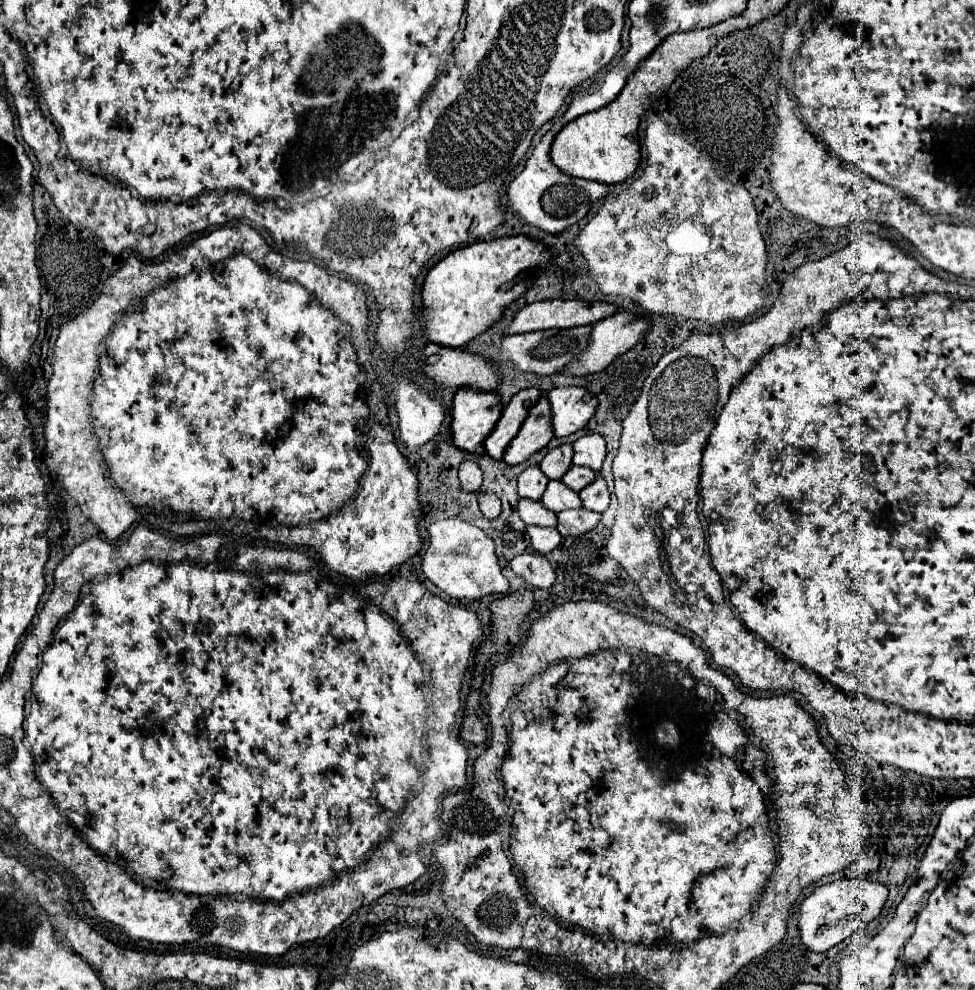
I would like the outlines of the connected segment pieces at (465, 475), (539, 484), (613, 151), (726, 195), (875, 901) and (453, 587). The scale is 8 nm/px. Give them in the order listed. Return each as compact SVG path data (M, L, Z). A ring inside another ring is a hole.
M463 461L461 467L459 467L459 481L461 481L461 487L463 491L473 491L477 493L481 489L481 483L483 483L483 475L479 471L479 467L471 461Z
M535 465L535 467L529 467L525 469L519 479L517 479L517 493L519 497L525 497L525 499L531 499L531 501L539 501L545 487L547 487L547 479L545 475L541 473L541 469Z
M717 25L681 31L669 35L629 77L625 89L619 93L615 101L605 105L595 113L585 113L575 121L567 123L555 137L551 145L551 161L559 171L571 177L581 177L605 185L621 183L629 175L635 173L639 163L639 143L637 143L637 127L639 117L651 107L651 103L667 91L667 87L675 81L677 73L683 71L693 59L707 55L715 47Z
M653 115L647 119L647 129L645 129L645 147L649 151L647 157L647 167L643 169L641 177L637 177L631 185L627 185L619 195L615 195L613 199L607 199L599 209L597 215L589 219L589 223L585 227L579 229L573 245L577 251L581 251L581 255L587 261L587 269L589 275L593 279L599 279L599 293L601 295L615 295L615 297L625 297L631 299L635 303L639 303L645 311L659 315L667 321L667 327L679 327L679 323L683 321L705 321L709 325L723 325L729 321L743 321L745 317L753 315L757 309L761 309L765 305L765 279L767 279L767 251L765 251L765 237L757 225L757 211L753 205L753 199L749 195L749 191L745 187L735 187L731 181L721 179L715 173L713 163L691 143L687 143L687 139L683 139L679 133L675 133L675 129L671 129L669 123L665 123L661 117Z
M843 879L817 887L799 907L797 927L801 933L801 943L815 953L829 951L833 945L847 939L855 929L861 929L873 921L879 915L887 893L889 891L885 885L867 879Z
M433 519L427 531L429 547L423 553L423 573L441 591L445 591L453 599L481 599L485 595L507 593L509 583L497 563L495 543L479 527L465 521Z

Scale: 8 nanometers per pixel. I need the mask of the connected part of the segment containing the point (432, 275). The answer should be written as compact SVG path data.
M527 235L477 241L451 251L427 273L421 289L421 313L427 343L437 343L441 347L461 347L475 339L503 315L503 309L511 301L525 293L527 271L543 267L547 261L549 251Z

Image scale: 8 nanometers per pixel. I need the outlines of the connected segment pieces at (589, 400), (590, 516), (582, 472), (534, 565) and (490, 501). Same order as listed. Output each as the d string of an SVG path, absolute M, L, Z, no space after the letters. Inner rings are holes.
M583 387L551 389L547 393L547 399L551 405L551 425L555 437L565 437L583 429L597 407L595 395Z
M583 507L581 509L561 511L557 517L559 517L557 531L561 533L561 537L577 537L577 535L583 535L583 533L595 529L595 525L601 521L601 513L587 511Z
M571 467L569 471L567 471L567 475L563 475L563 483L569 487L569 489L573 489L573 491L581 491L581 489L585 489L587 485L591 485L593 483L593 479L597 477L597 473L595 471L591 471L589 467Z
M525 553L511 561L511 569L525 579L529 585L547 589L555 583L555 571L549 565L549 561L539 553Z
M479 493L479 507L485 519L497 519L501 513L501 501L491 493Z

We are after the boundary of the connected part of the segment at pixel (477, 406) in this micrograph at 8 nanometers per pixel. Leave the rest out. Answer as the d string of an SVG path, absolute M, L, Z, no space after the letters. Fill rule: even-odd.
M459 389L453 397L451 435L455 447L467 453L483 453L483 441L501 417L499 395Z

